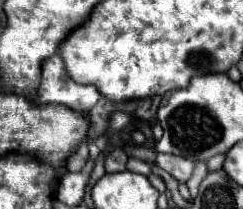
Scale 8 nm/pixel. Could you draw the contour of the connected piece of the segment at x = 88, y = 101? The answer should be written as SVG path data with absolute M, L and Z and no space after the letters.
M60 54L48 58L42 64L42 82L38 90L38 100L42 104L62 104L74 112L88 114L92 106L100 100L98 90L92 84L78 84L70 78L64 68L64 60Z

